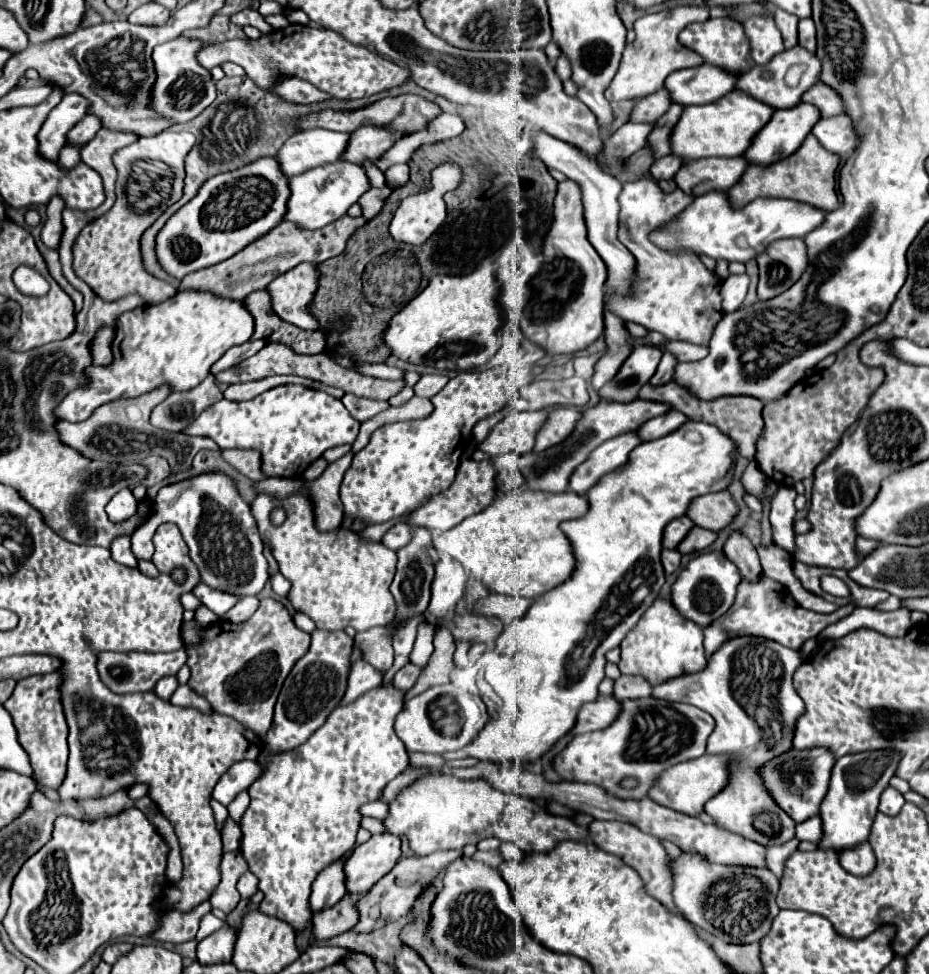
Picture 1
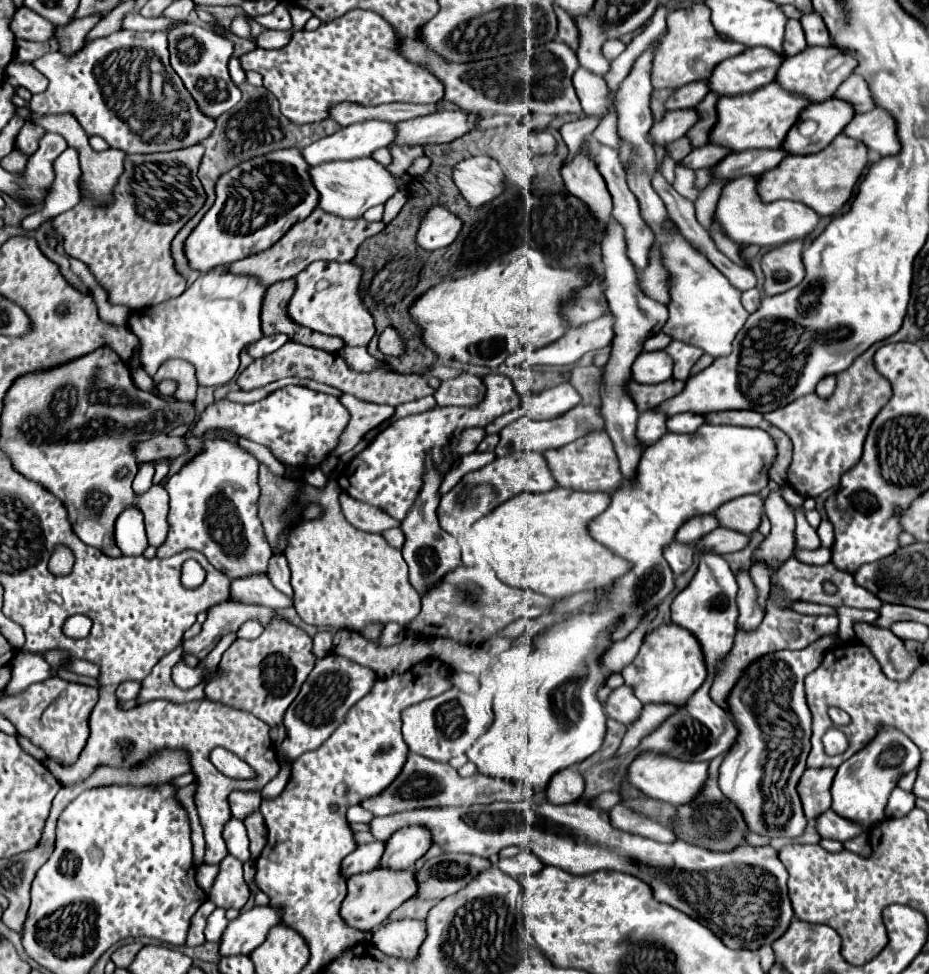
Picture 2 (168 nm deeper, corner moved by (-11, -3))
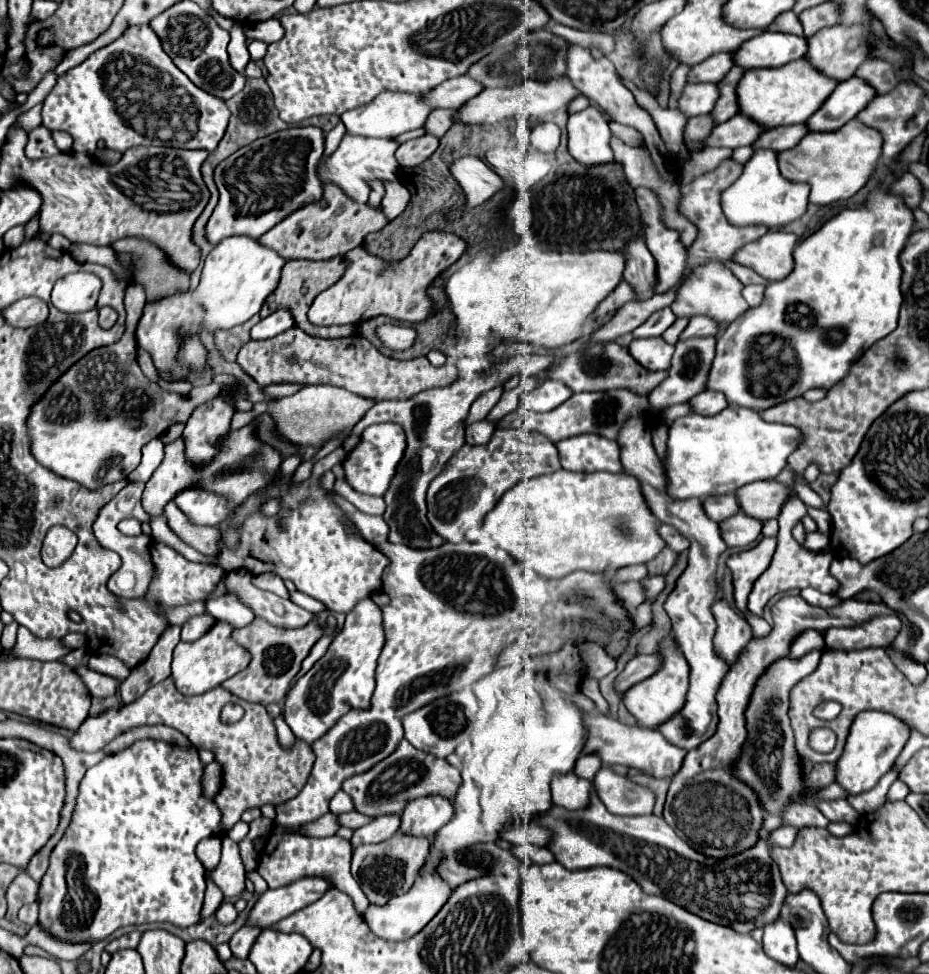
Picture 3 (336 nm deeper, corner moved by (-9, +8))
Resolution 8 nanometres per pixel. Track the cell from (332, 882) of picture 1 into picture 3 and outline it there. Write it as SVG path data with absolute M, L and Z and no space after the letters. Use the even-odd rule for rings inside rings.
M378 816L370 824L358 828L352 836L352 846L362 846L362 844L376 844L388 840L392 834L396 834L400 826L400 816Z

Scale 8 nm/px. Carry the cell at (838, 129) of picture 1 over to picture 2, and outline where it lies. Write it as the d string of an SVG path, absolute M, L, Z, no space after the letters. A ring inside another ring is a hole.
M872 109L870 113L858 113L846 125L844 135L862 141L868 149L880 153L882 157L896 155L900 151L900 141L896 133L896 121L886 109Z

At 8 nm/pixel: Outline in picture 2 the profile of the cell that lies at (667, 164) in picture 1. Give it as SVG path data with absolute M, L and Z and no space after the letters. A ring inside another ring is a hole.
M704 145L694 149L682 163L690 169L704 169L704 167L714 167L718 165L726 155L730 153L730 149L724 149L720 145Z

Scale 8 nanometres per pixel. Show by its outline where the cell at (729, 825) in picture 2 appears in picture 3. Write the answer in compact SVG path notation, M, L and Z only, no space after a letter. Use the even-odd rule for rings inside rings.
M784 596L774 604L772 632L764 638L752 638L744 648L744 654L736 658L736 662L730 666L728 674L720 684L720 690L716 694L718 716L720 716L716 734L704 744L700 744L696 750L688 752L680 772L676 774L676 778L672 778L666 806L664 806L664 820L676 830L678 836L682 836L684 840L688 840L690 846L694 846L696 850L712 858L726 858L738 854L740 850L752 848L756 844L764 812L756 800L756 794L728 772L730 772L730 764L736 762L736 758L740 756L740 748L746 740L744 710L758 676L774 660L786 656L790 652L792 642L804 630L824 632L832 626L858 626L858 622L868 622L872 616L880 616L880 614L898 616L900 612L888 608L884 602L864 602L856 598L850 598L840 606L826 608L826 610L804 602L802 596ZM702 784L722 784L732 790L698 790L698 786Z

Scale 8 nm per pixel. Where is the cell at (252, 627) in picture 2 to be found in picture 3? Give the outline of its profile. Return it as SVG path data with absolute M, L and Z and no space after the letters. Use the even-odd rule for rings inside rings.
M228 594L208 600L205 607L210 616L214 616L216 620L225 620L234 628L248 626L254 620L252 610L248 606L244 606L242 602L236 602L236 598L230 598Z

